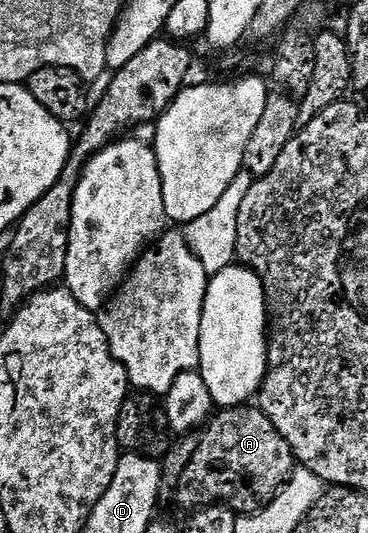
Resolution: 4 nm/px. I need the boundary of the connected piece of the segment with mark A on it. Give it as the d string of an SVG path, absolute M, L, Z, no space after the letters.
M243 404L223 409L219 414L222 415L218 419L205 423L203 434L197 439L202 450L193 447L198 454L198 487L203 499L217 500L242 516L253 514L261 510L290 477L296 466L294 451L260 408Z

